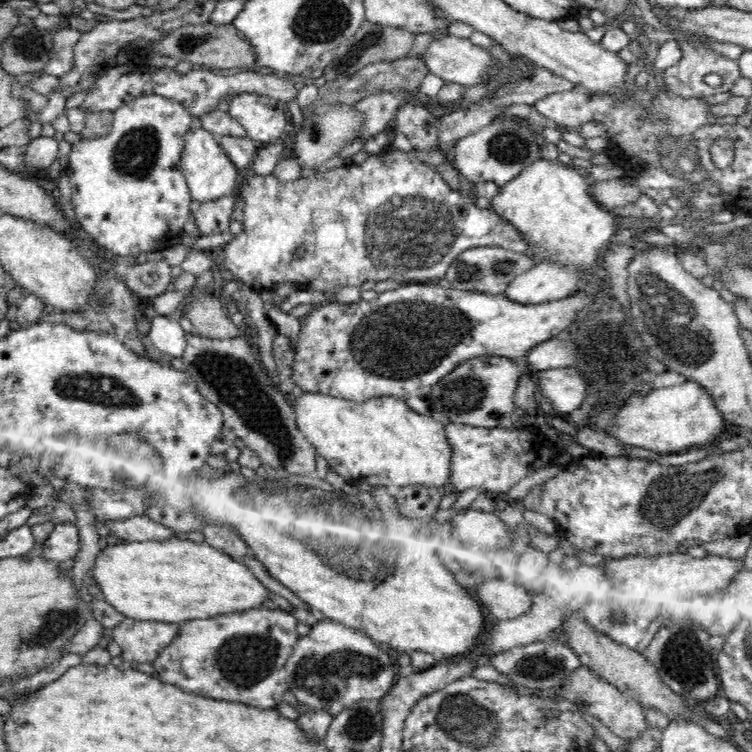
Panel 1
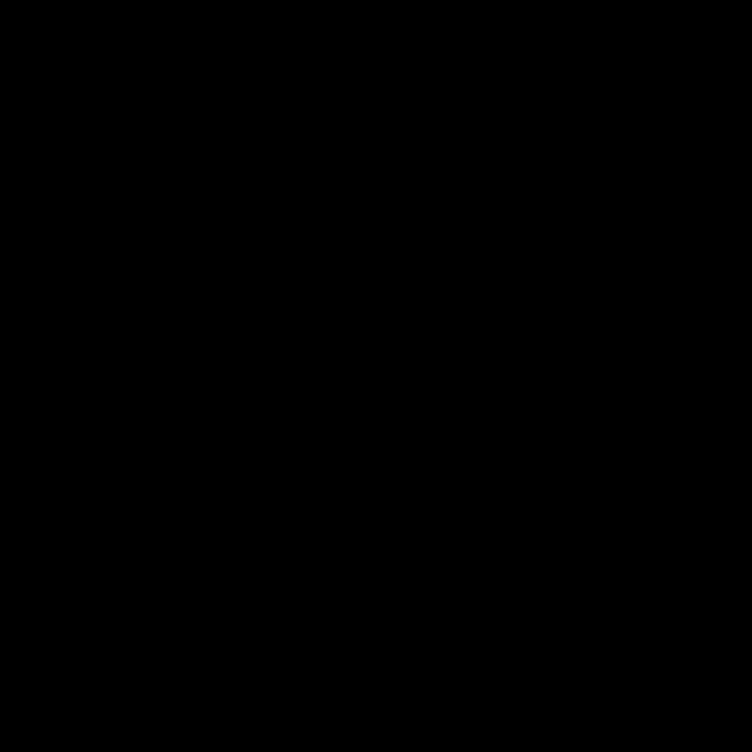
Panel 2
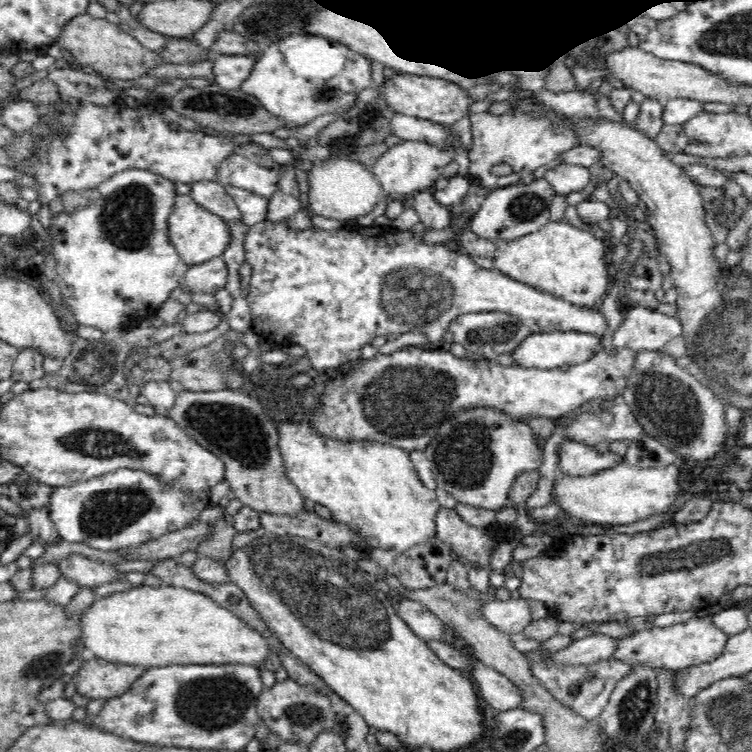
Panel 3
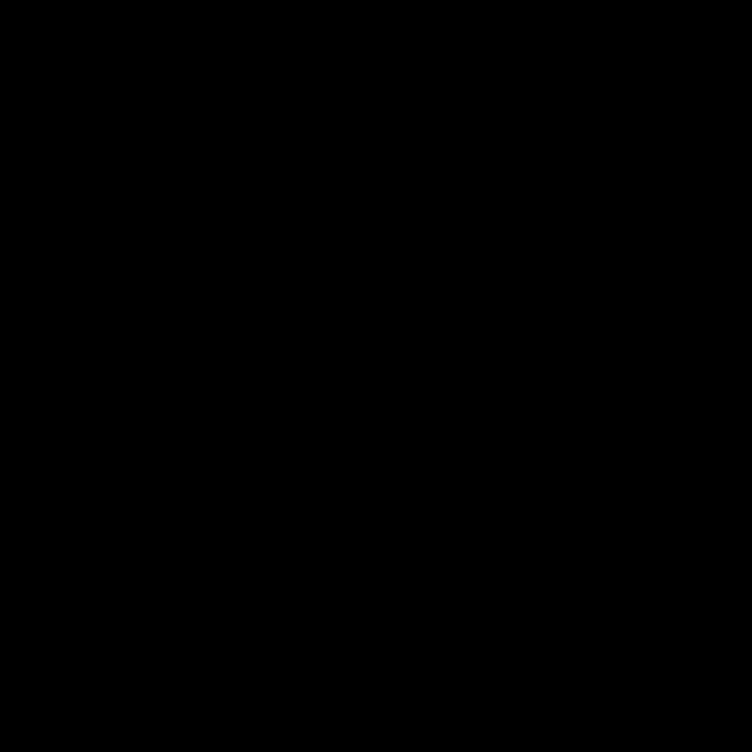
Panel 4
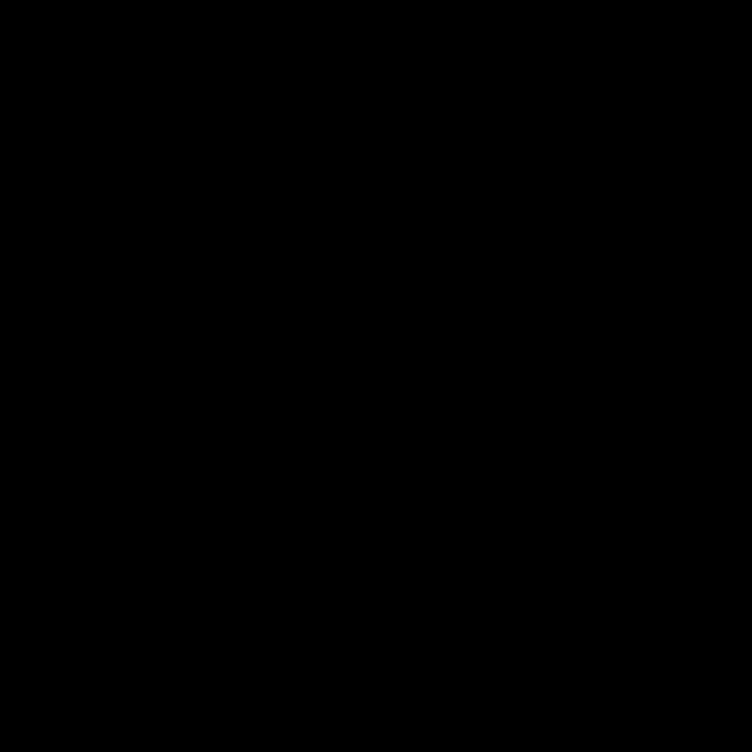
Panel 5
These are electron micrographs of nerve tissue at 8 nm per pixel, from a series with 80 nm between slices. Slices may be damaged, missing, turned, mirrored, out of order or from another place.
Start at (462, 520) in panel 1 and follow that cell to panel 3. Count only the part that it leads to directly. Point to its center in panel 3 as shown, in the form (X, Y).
(512, 617)

